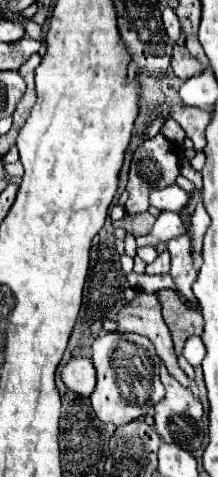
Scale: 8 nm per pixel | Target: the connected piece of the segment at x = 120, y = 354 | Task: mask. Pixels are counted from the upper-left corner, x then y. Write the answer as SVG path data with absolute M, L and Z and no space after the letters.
M120 332L102 334L92 342L90 358L98 376L96 388L90 394L90 404L94 414L104 424L128 424L140 416L146 416L146 412L164 398L164 386L158 378L160 358L148 338Z

